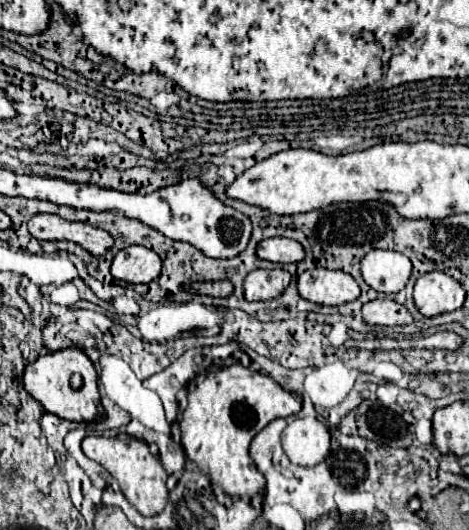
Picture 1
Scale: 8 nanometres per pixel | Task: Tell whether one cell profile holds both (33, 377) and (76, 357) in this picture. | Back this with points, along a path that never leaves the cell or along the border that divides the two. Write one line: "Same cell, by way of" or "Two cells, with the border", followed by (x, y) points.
Same cell, by way of (55, 370)

